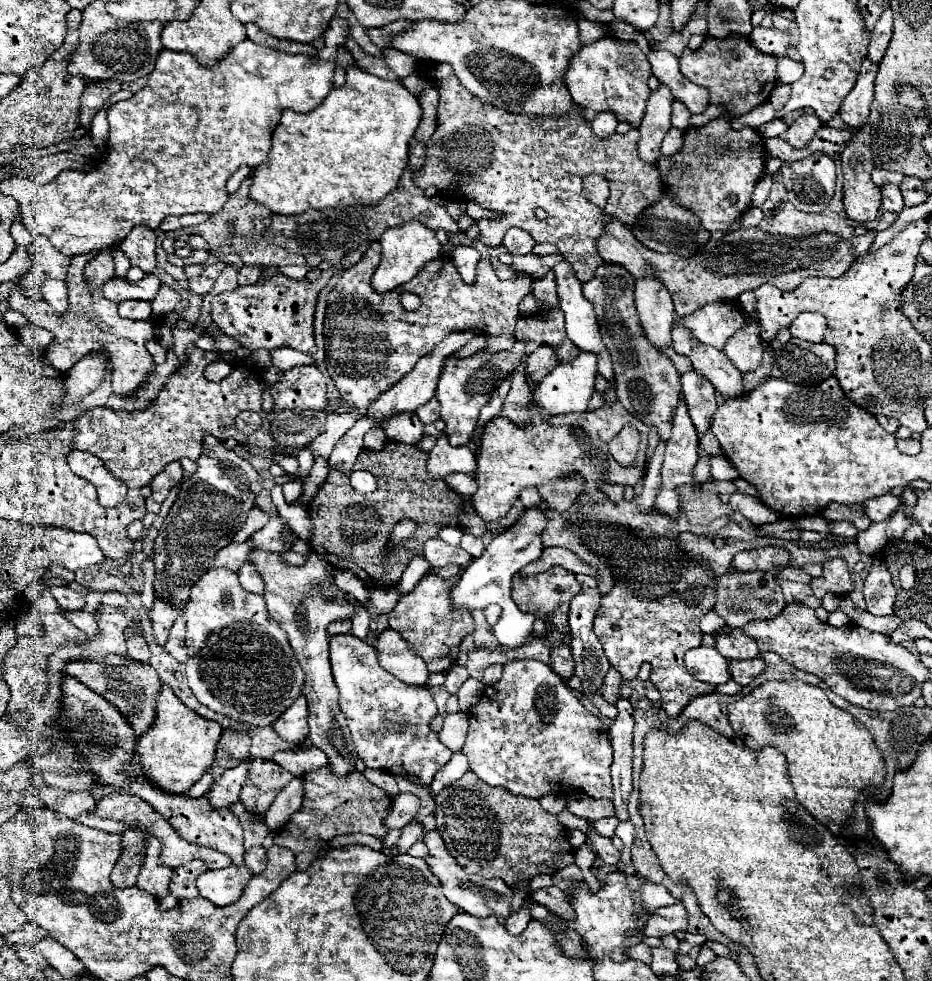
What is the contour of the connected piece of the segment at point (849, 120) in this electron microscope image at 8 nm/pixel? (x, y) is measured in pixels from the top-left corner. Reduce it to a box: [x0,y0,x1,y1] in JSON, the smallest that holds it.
[839,58,877,128]

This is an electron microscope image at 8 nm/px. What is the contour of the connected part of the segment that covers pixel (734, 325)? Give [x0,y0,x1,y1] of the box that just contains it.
[683,302,747,348]

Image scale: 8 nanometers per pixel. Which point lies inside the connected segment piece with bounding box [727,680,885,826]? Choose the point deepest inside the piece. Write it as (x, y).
(830, 756)

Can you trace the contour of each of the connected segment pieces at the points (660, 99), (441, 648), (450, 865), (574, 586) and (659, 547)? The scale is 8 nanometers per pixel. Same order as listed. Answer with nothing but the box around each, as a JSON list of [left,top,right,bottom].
[[637,84,673,164],[389,574,474,672],[425,832,513,920],[513,566,581,636],[585,528,715,716]]

